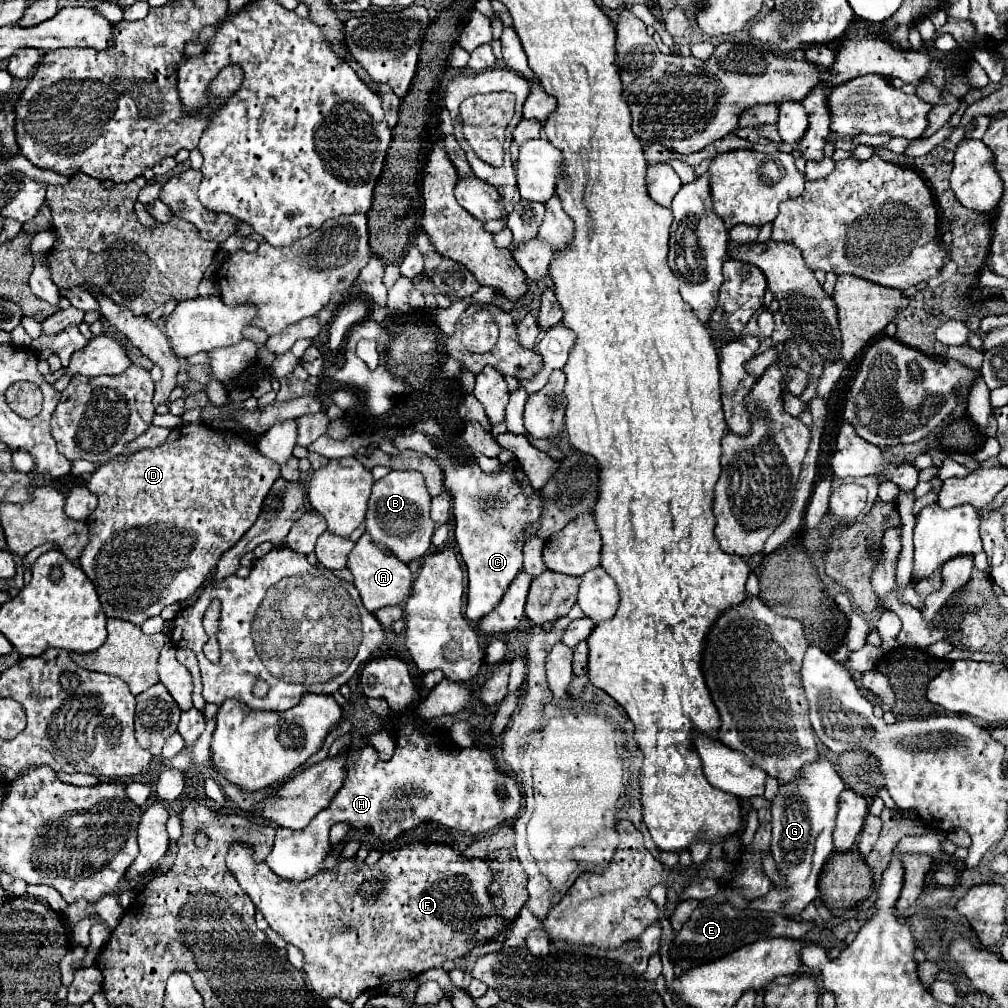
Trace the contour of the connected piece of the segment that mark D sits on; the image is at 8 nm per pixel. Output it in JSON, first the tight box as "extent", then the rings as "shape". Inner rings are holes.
{"extent":[79,423,281,625],"shape":[[[205,423],[179,425],[171,429],[163,445],[137,451],[129,463],[111,461],[91,473],[87,487],[97,495],[99,505],[87,519],[91,541],[79,565],[93,581],[105,615],[141,625],[159,615],[163,607],[191,597],[215,569],[219,557],[255,523],[263,499],[279,477],[281,469],[263,459],[257,445],[241,433],[213,429]]]}

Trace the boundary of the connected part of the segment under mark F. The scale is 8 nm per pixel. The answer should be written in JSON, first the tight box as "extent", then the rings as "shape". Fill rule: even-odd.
{"extent":[227,843,507,1003],"shape":[[[243,843],[231,847],[227,865],[243,891],[251,897],[257,911],[263,913],[269,927],[287,943],[299,947],[305,957],[303,971],[321,999],[339,997],[353,1003],[369,989],[383,987],[391,981],[415,979],[431,967],[441,967],[445,959],[461,959],[473,947],[487,943],[507,927],[503,919],[495,915],[493,899],[487,893],[493,879],[487,863],[481,859],[467,859],[455,853],[449,845],[413,843],[383,851],[381,859],[371,869],[355,869],[355,859],[343,859],[345,875],[314,876],[303,883],[281,881],[271,873],[267,863],[255,861],[251,847]],[[341,925],[349,925],[348,930],[339,932]]]}

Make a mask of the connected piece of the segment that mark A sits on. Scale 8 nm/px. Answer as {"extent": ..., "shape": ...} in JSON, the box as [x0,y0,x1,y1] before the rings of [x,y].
{"extent":[347,533,413,613],"shape":[[[363,533],[361,539],[351,549],[347,559],[347,569],[353,573],[353,585],[359,591],[361,601],[369,613],[387,605],[403,603],[413,585],[413,573],[409,571],[409,567],[389,551],[383,551],[377,543],[373,543],[369,533]]]}

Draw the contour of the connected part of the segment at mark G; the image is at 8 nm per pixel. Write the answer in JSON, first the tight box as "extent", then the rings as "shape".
{"extent":[749,757,845,919],"shape":[[[825,757],[805,765],[795,781],[785,783],[779,789],[779,795],[773,799],[771,807],[771,855],[777,863],[779,873],[785,879],[785,887],[777,887],[773,883],[773,889],[767,895],[749,903],[751,909],[773,911],[785,915],[785,919],[791,919],[799,915],[819,895],[817,879],[825,861],[833,853],[833,825],[837,817],[837,799],[843,789],[845,783],[837,775],[833,763]]]}

